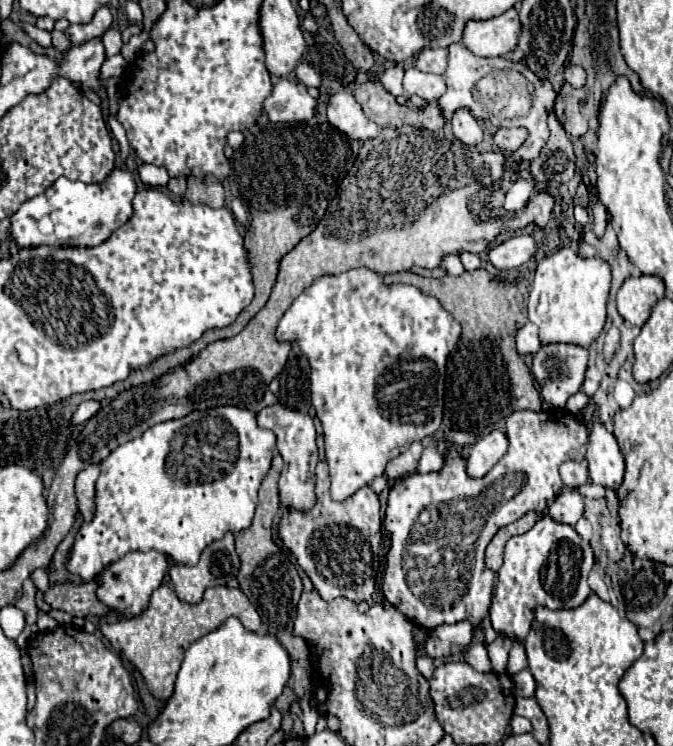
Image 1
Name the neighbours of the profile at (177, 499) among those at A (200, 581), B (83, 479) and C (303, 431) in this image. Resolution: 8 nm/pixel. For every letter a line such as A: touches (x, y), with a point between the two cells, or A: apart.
A: touches (204, 548)
B: touches (93, 494)
C: touches (267, 429)

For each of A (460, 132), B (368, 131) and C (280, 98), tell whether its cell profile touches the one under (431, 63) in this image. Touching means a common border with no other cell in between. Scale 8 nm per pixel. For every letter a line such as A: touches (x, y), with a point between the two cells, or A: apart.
A: apart
B: apart
C: apart

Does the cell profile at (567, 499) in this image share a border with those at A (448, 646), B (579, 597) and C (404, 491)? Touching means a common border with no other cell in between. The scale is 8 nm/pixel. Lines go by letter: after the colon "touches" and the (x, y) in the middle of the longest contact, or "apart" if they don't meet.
A: apart
B: touches (559, 521)
C: touches (553, 500)

